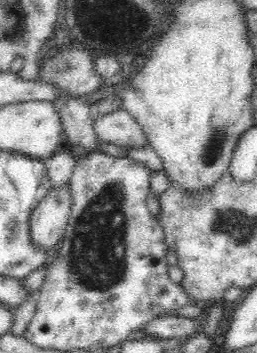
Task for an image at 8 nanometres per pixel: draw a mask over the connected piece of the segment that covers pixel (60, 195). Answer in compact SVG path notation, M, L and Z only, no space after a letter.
M63 185L58 189L51 188L46 197L29 214L29 239L35 247L47 252L47 255L57 249L66 231L71 208L71 189L69 188L70 185Z

